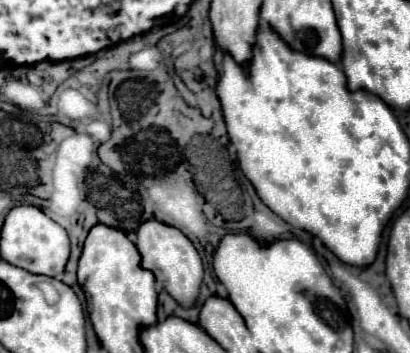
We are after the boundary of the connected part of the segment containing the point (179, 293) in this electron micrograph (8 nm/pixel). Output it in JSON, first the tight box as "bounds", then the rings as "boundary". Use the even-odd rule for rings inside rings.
{"bounds":[137,219,203,307],"boundary":[[[147,219],[137,229],[137,249],[143,257],[143,267],[153,271],[155,279],[163,283],[165,291],[173,299],[177,299],[183,307],[191,307],[199,295],[199,285],[203,279],[203,263],[195,245],[183,235],[183,231],[157,219]]]}

